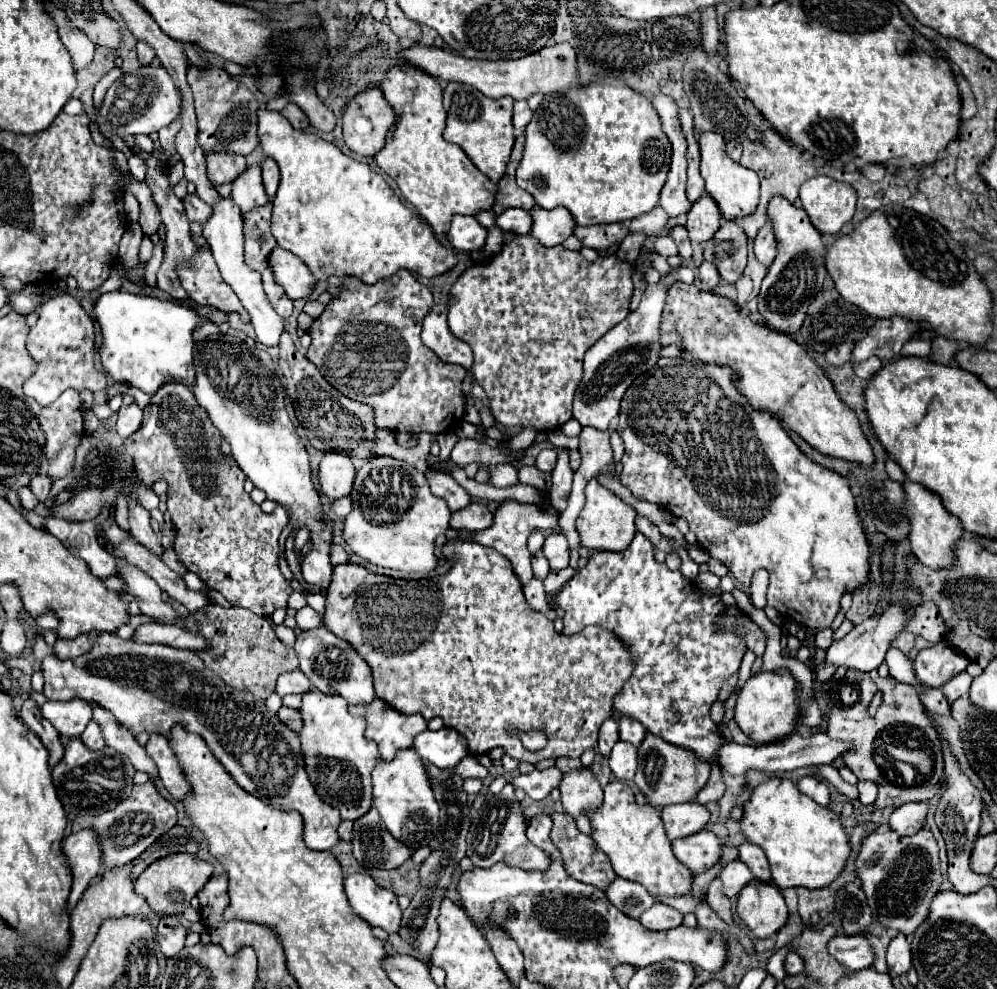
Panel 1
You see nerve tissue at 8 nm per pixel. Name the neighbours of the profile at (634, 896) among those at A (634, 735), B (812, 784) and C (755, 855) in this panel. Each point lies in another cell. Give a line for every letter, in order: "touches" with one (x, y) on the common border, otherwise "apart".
A: apart
B: apart
C: apart

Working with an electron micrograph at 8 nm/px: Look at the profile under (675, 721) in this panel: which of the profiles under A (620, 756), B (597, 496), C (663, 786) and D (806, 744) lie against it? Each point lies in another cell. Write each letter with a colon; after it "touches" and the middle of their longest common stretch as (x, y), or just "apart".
A: apart
B: touches (616, 552)
C: touches (680, 746)
D: touches (719, 750)

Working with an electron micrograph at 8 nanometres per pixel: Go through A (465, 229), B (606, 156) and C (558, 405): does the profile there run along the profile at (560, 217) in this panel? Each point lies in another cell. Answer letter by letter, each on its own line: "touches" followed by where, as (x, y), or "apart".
A: apart
B: touches (559, 206)
C: touches (542, 243)

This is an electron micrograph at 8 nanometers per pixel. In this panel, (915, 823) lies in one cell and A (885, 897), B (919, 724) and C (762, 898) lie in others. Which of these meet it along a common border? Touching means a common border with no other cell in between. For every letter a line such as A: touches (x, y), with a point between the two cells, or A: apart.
A: touches (903, 834)
B: touches (911, 801)
C: apart

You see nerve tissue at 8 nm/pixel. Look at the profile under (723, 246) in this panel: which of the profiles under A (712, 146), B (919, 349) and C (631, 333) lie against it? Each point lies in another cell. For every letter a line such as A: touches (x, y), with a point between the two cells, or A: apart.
A: touches (729, 220)
B: apart
C: apart

